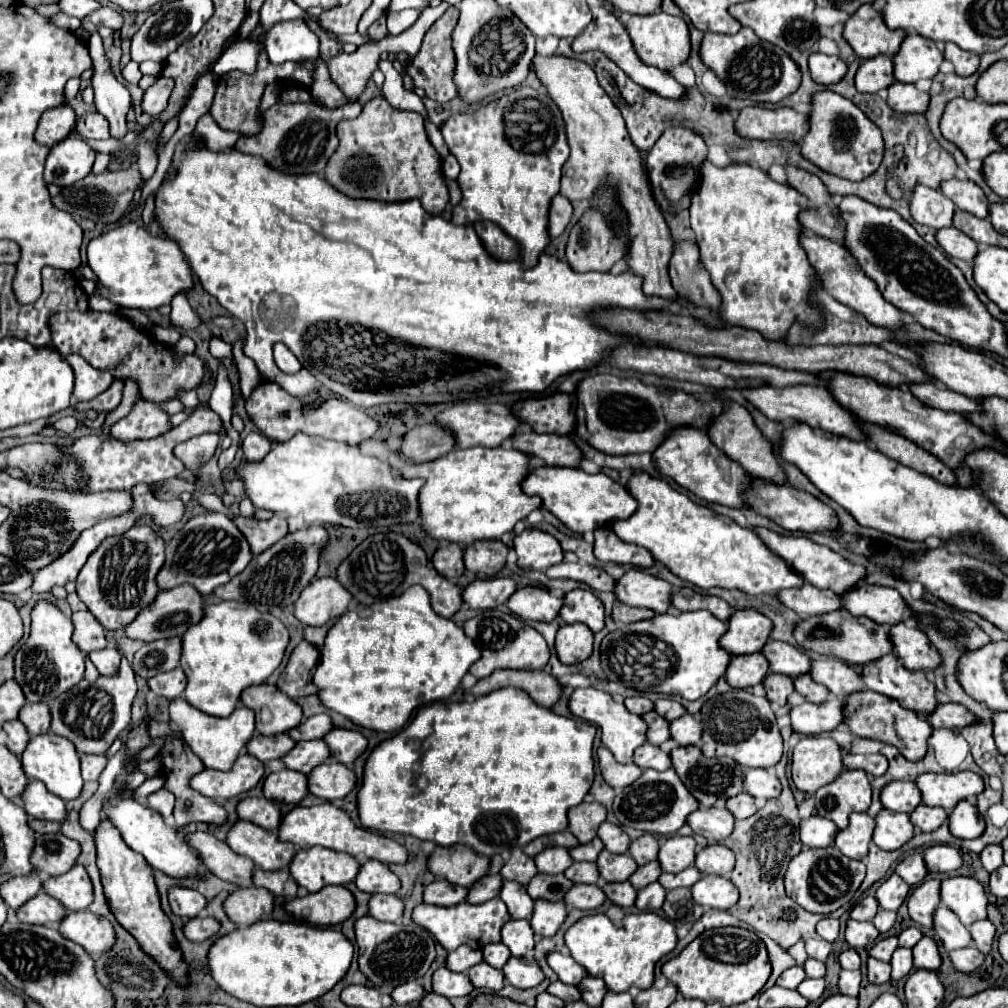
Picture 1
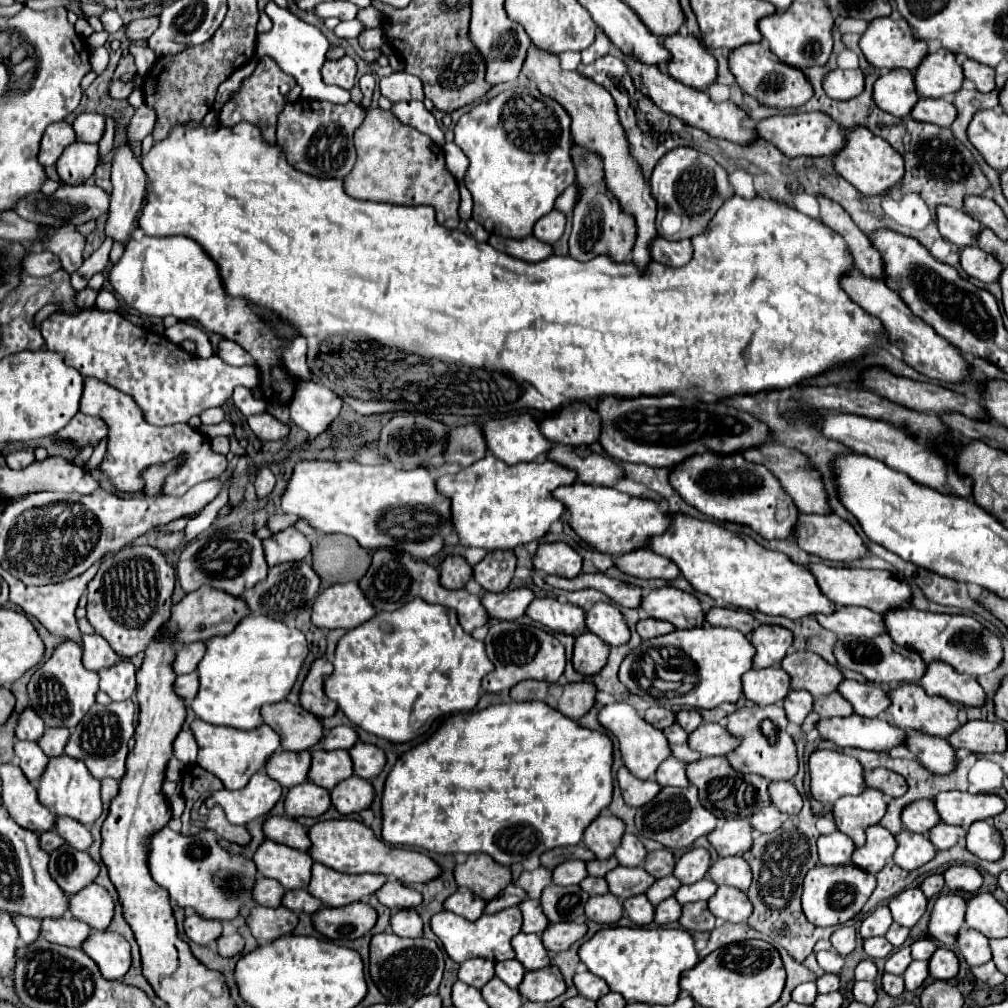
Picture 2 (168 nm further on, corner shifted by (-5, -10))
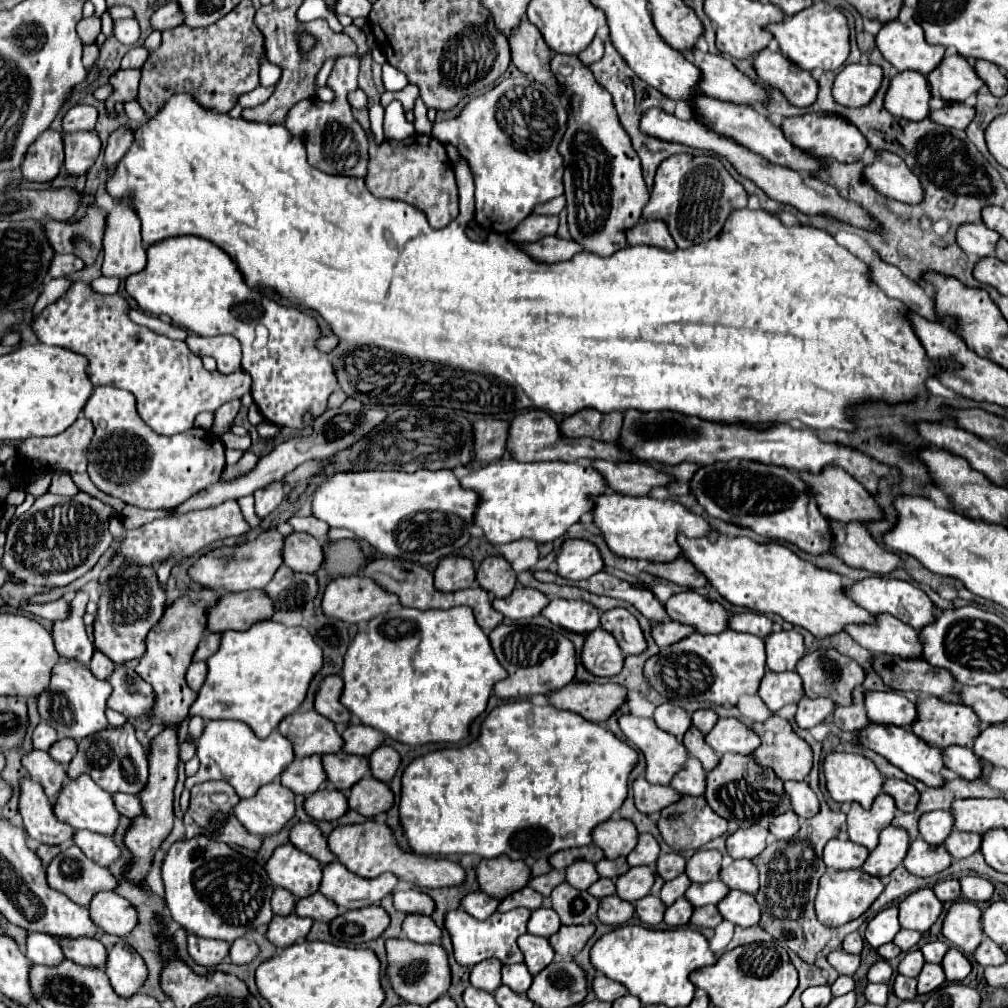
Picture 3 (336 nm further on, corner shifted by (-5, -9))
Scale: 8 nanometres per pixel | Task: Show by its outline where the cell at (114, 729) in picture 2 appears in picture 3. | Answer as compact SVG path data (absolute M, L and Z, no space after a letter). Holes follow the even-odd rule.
M125 722L125 726L107 726L103 732L79 740L77 746L79 750L71 764L67 766L71 778L77 778L79 774L89 774L107 792L137 794L145 786L149 774L147 754L145 748L135 738L135 728L131 726L131 722Z

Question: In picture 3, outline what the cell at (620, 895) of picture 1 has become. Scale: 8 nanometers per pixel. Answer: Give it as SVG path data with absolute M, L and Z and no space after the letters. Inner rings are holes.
M645 896L635 902L635 914L645 924L651 926L659 924L663 920L663 912L665 912L665 904L657 896Z

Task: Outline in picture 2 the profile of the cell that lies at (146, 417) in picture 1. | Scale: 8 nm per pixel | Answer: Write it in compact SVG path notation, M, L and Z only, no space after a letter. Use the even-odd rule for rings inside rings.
M93 377L85 379L85 389L81 397L81 411L85 415L97 415L101 417L107 427L107 455L101 461L103 475L111 481L117 493L143 493L143 479L141 473L149 469L151 465L163 465L173 459L185 457L181 467L173 471L163 481L163 495L181 497L187 493L193 485L209 479L217 479L227 469L227 459L221 453L215 453L211 449L211 441L195 427L191 425L171 425L171 427L153 427L143 421L143 413L139 413L139 405L135 405L131 395L125 395L123 391L103 383L95 381Z

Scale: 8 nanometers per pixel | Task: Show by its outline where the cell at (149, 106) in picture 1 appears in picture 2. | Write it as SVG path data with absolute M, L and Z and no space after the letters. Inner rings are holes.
M147 105L139 107L127 125L127 141L129 143L143 141L143 137L149 135L153 131L153 127L155 127L155 113L151 113L151 109L147 109Z

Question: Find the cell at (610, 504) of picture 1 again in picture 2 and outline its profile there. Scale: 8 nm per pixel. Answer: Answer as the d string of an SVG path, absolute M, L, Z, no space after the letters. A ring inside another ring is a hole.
M575 483L575 485L555 489L553 495L571 513L569 523L573 531L591 547L599 549L601 553L609 553L613 557L621 557L635 549L647 547L651 537L663 535L671 525L671 515L661 511L655 501L631 497L613 487L595 487L595 485Z

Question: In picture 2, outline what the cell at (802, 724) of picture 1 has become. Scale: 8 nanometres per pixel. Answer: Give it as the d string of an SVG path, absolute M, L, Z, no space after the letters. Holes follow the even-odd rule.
M851 715L851 717L837 717L837 719L821 719L819 725L817 725L819 733L823 739L827 741L833 741L835 745L839 747L859 747L859 749L867 749L867 751L885 751L889 753L891 749L895 747L901 747L905 745L907 741L907 735L905 731L901 731L899 727L893 727L889 725L885 719L865 719L865 717L859 717L859 715Z

